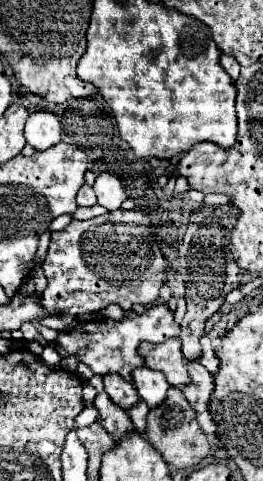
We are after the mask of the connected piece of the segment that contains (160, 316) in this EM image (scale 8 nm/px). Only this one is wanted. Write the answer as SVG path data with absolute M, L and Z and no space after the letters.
M152 304L144 314L126 312L124 320L92 320L82 322L68 332L60 332L56 344L60 348L62 358L68 354L78 354L84 364L88 364L94 374L110 374L116 372L124 380L132 382L132 370L145 365L144 359L138 353L140 342L166 342L172 336L180 336L180 324L174 320L174 312L166 304Z

